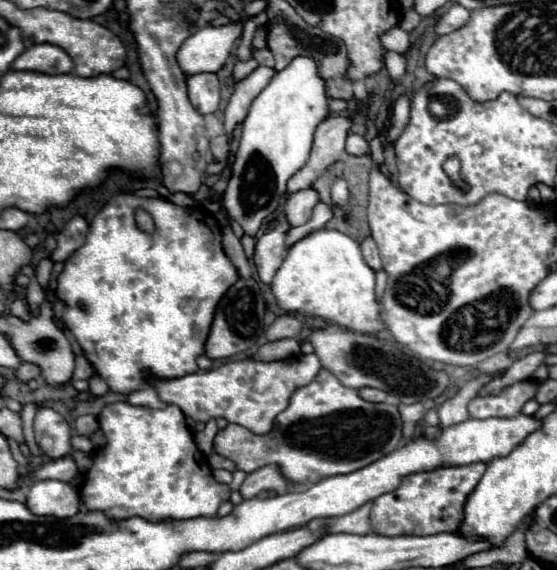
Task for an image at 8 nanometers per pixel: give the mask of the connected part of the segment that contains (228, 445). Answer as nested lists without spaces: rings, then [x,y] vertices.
[[[324,368],[310,384],[294,390],[282,414],[286,414],[286,420],[280,420],[278,414],[268,434],[254,434],[240,424],[228,424],[214,436],[214,452],[232,460],[244,472],[276,466],[290,488],[302,488],[326,476],[364,468],[402,444],[402,420],[396,406],[364,402],[354,388],[342,386]]]

